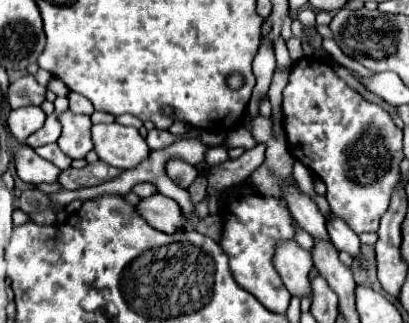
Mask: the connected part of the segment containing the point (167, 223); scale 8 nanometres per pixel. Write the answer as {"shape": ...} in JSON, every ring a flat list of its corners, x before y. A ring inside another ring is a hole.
{"shape":[[156,193,148,199,142,199,138,205,138,213,146,219,148,225,162,233,176,233,184,231,184,215,176,201]]}

